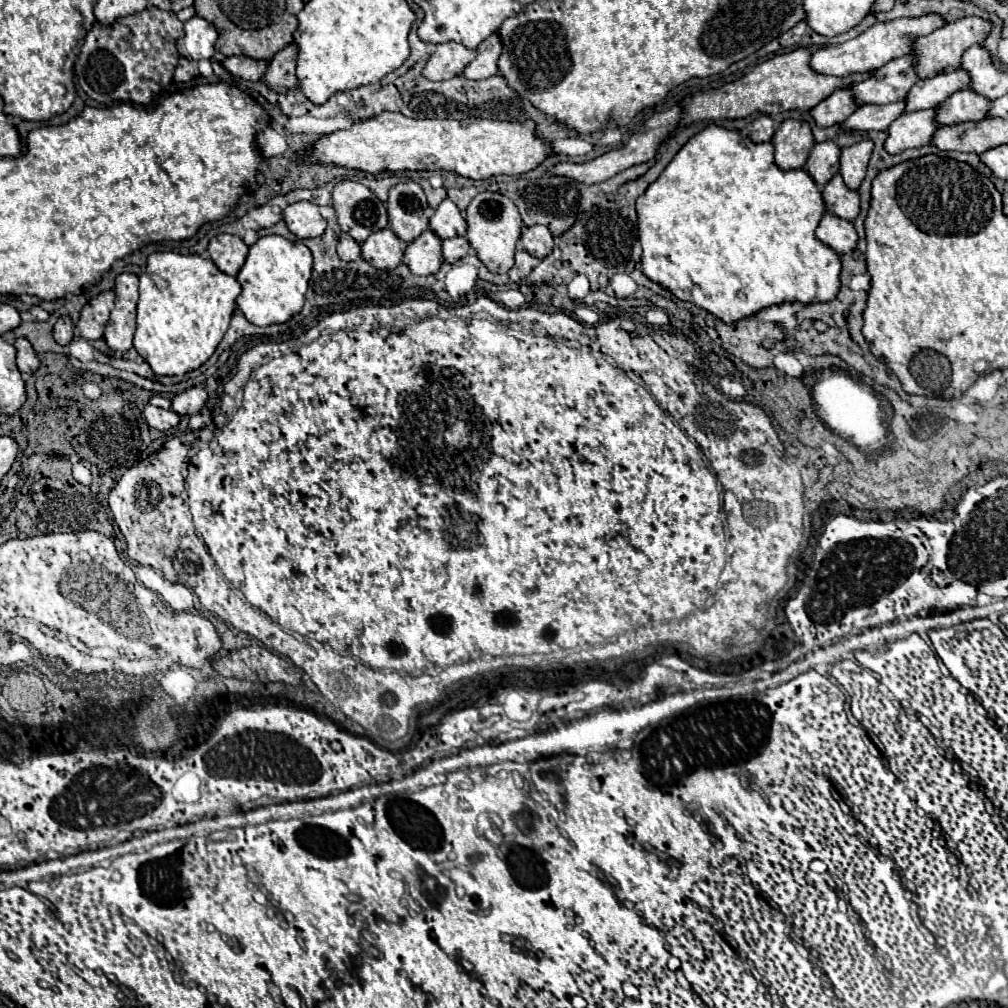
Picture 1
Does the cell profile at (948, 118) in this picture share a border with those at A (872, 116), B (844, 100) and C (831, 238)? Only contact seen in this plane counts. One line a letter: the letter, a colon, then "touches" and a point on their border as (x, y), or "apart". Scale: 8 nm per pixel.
A: apart
B: apart
C: apart

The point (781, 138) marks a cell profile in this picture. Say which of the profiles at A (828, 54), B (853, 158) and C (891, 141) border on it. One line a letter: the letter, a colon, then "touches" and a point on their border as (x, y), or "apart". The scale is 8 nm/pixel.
A: apart
B: apart
C: apart

